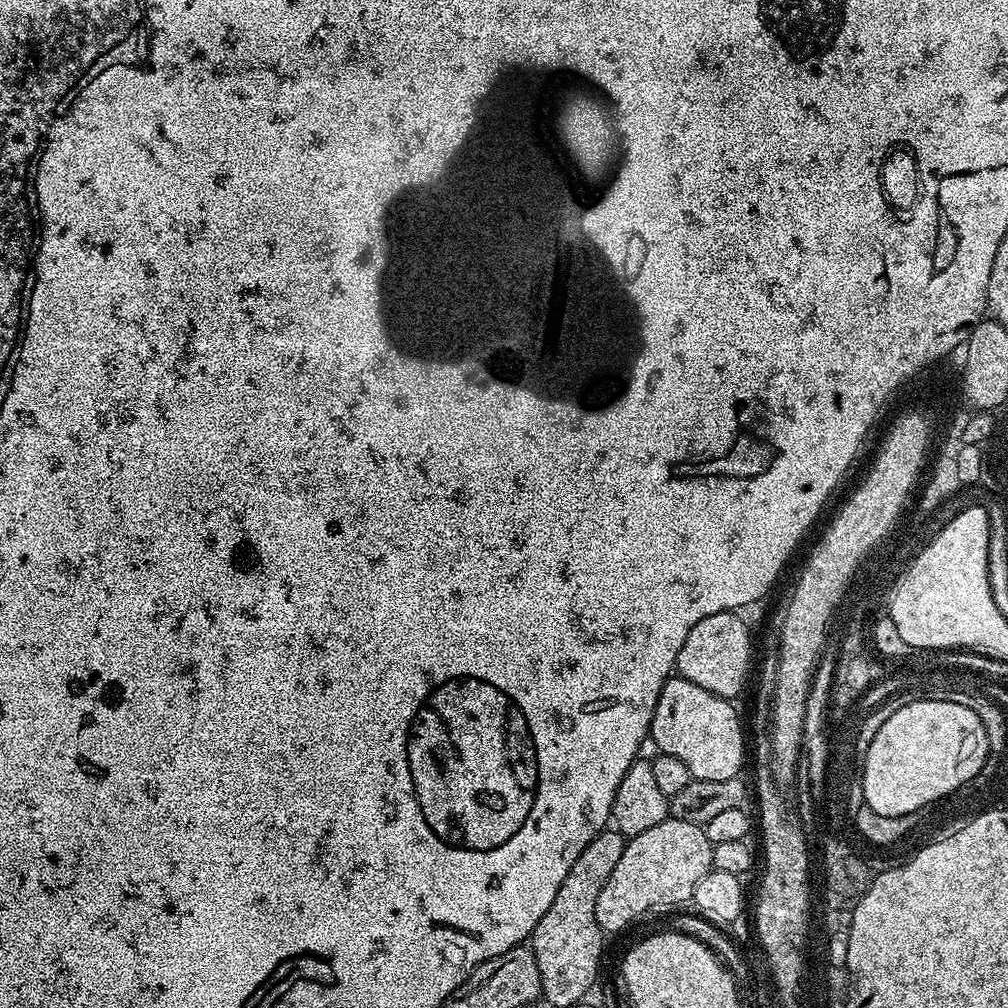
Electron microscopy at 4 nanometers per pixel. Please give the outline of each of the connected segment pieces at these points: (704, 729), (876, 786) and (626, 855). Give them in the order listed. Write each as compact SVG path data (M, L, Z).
M673 675L664 683L658 694L658 702L654 706L652 714L652 726L650 729L651 743L656 743L657 753L678 758L690 770L693 780L711 780L722 782L722 754L710 754L710 694L704 694L704 689L696 686L694 682L686 678Z
M914 701L891 714L874 735L865 755L866 804L880 815L904 816L955 792L960 780L972 776L980 768L980 760L984 760L984 732L976 724L977 717L966 706L952 701Z
M671 818L631 837L625 843L622 858L618 858L618 866L614 866L614 874L606 878L602 894L598 894L596 921L600 931L605 934L620 932L631 920L638 919L651 908L687 905L694 894L694 886L713 869L712 846L701 825Z

